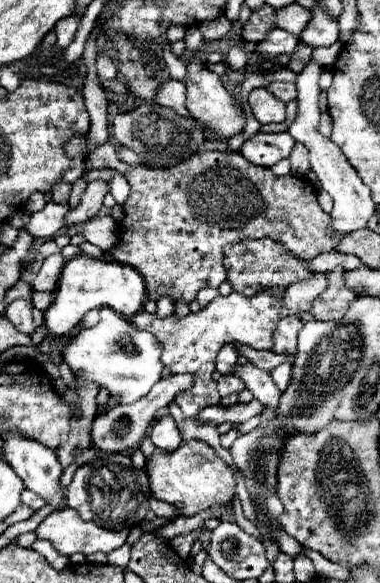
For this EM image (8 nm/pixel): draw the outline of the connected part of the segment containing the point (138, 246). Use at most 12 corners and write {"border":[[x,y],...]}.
{"border":[[237,151],[131,165],[115,261],[153,301],[227,277],[221,249],[335,251],[307,179]]}

